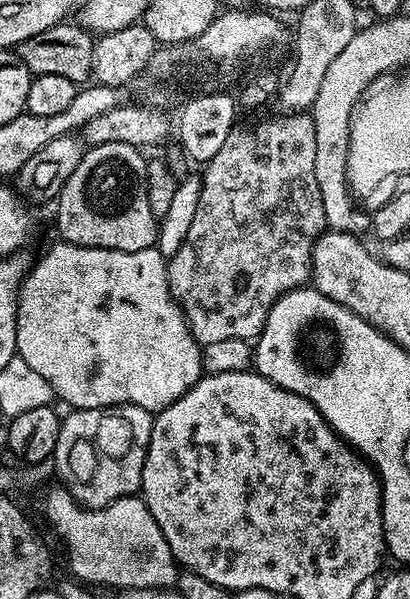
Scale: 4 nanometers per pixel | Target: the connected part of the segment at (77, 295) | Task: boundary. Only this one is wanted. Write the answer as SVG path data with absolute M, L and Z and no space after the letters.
M56 241L56 244L41 259L37 258L33 262L31 271L20 286L20 301L16 318L16 354L19 359L26 361L26 365L32 366L40 376L46 377L46 381L50 381L53 392L59 398L61 395L69 403L67 406L77 411L99 407L120 407L124 403L133 403L147 411L159 413L174 401L178 401L178 397L182 397L202 378L200 349L201 344L197 343L196 338L192 336L183 309L172 296L172 290L168 284L166 258L157 246L137 251L111 251L101 247L83 247Z

